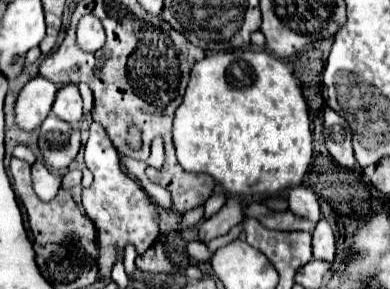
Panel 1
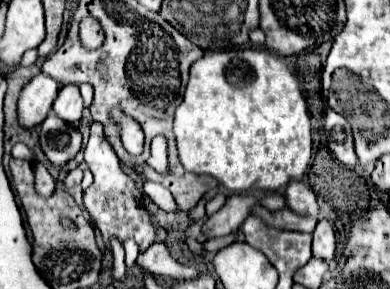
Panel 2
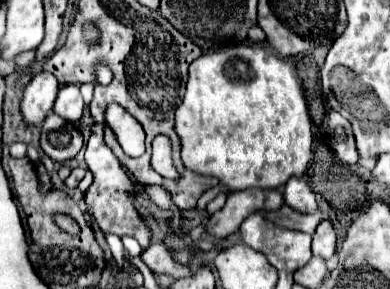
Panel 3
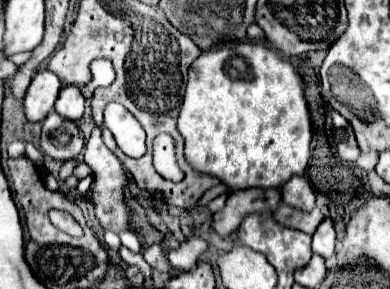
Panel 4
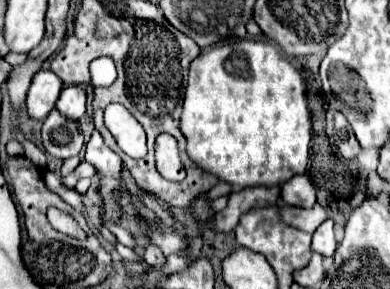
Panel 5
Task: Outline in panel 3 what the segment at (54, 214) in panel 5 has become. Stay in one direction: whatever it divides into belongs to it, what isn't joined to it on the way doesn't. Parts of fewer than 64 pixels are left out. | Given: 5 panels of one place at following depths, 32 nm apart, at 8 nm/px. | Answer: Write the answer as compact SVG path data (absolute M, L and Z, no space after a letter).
M55 214L53 215L53 219L55 223L64 231L71 233L71 234L78 234L80 232L80 228L74 220L63 214Z

